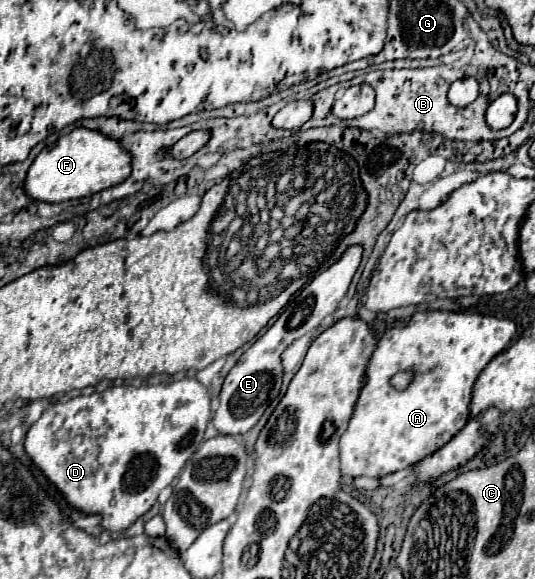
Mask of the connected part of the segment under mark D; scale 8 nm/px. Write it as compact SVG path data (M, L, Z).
M183 377L171 385L115 385L101 393L77 395L65 403L51 405L29 429L25 453L71 507L89 515L99 515L103 531L121 533L151 509L159 493L177 477L185 461L191 457L191 451L197 451L203 443L209 413L211 405L207 387L193 377Z

